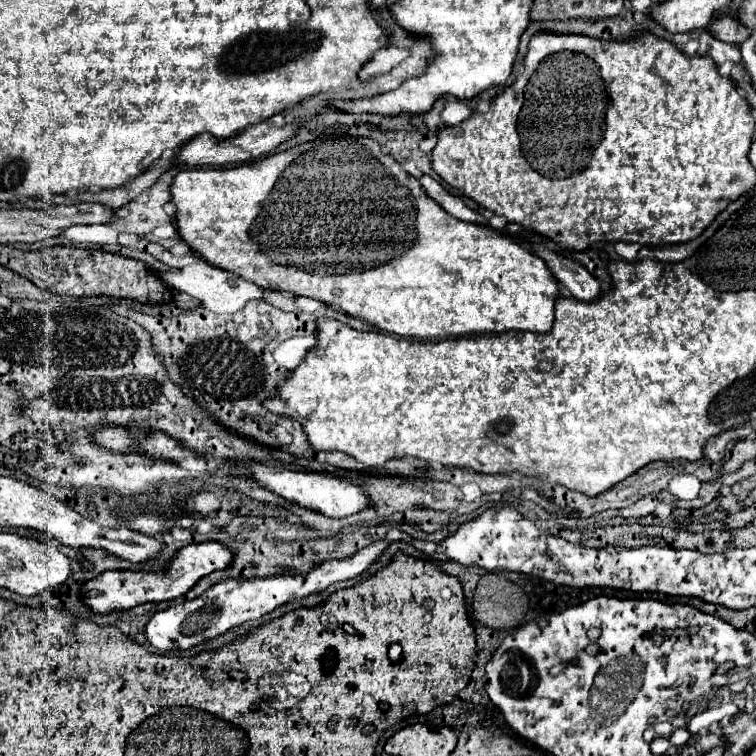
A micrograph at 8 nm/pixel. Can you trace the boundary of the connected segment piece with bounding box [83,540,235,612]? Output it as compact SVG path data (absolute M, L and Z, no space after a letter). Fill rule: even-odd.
M215 540L189 544L177 550L177 554L171 558L165 570L157 570L157 572L153 570L109 570L109 572L99 574L97 578L89 580L83 586L83 602L95 612L113 612L113 610L133 608L145 602L175 600L183 596L187 590L191 590L195 582L201 580L203 576L215 570L225 570L233 558L235 558L235 552L229 546L215 542Z

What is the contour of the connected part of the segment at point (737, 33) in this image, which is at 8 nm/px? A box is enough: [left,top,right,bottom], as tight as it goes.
[709,16,751,44]

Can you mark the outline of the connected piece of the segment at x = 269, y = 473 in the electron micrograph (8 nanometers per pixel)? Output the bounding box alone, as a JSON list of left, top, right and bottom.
[247,462,369,518]

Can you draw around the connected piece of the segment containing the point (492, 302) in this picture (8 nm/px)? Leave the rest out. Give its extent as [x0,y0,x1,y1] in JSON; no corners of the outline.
[171,136,559,338]

